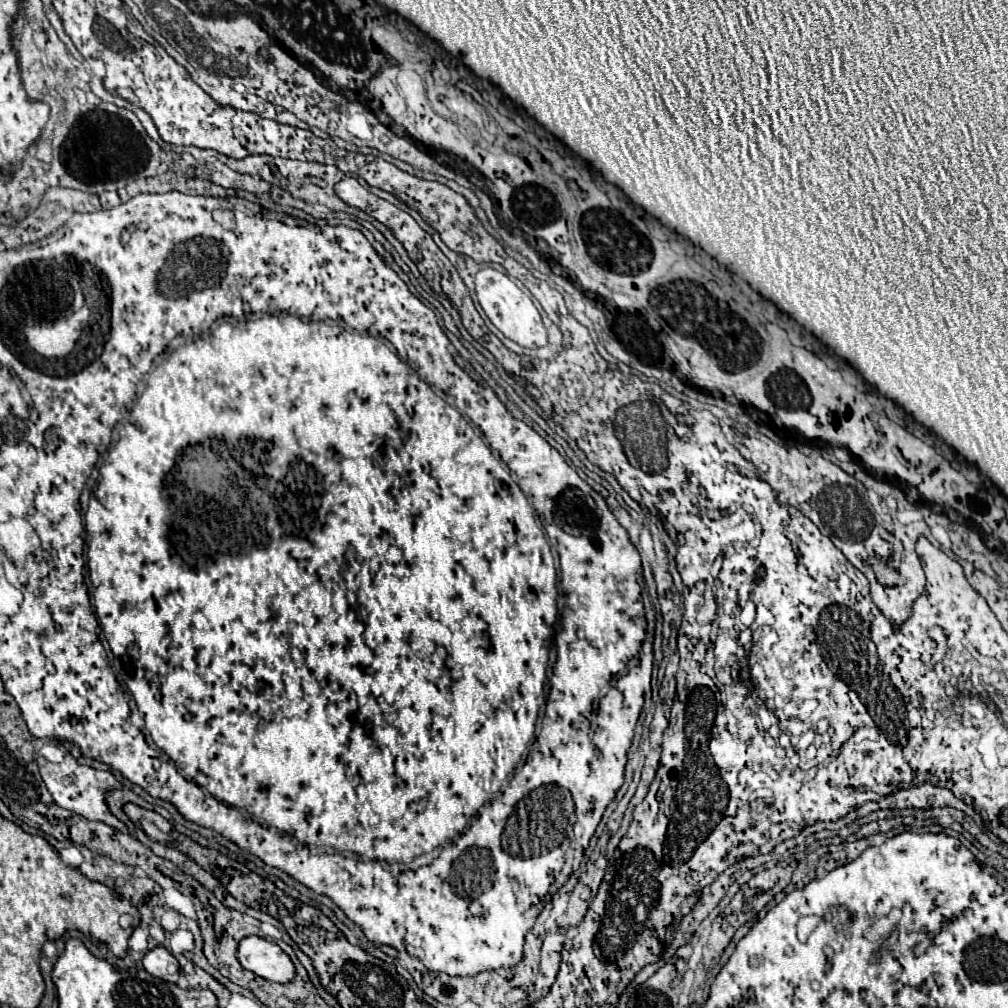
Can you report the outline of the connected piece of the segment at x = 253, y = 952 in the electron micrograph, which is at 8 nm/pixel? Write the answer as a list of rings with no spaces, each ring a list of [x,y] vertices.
[[[258,935],[238,941],[238,961],[244,969],[274,983],[288,983],[296,975],[290,957],[274,941]]]

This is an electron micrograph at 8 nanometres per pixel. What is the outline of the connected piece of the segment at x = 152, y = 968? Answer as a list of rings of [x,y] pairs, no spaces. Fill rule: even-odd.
[[[154,947],[150,949],[144,959],[144,969],[158,977],[158,979],[164,979],[164,981],[170,981],[170,983],[176,983],[178,981],[178,975],[180,975],[180,965],[176,961],[176,957],[166,949],[166,947]]]

